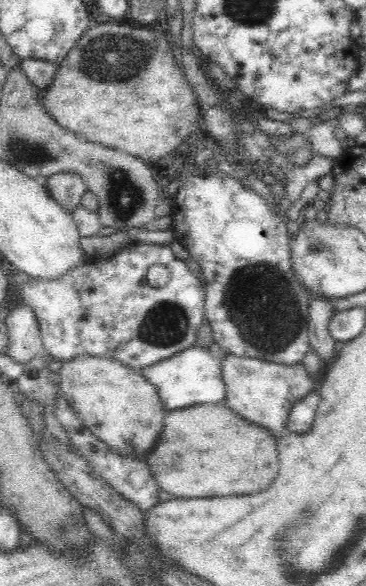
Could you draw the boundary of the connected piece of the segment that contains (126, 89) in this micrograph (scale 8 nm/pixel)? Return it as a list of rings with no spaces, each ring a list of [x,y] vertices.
[[[106,20],[105,22],[97,22],[89,26],[83,36],[80,38],[79,44],[71,50],[68,58],[57,67],[55,78],[51,84],[41,93],[38,94],[47,112],[62,126],[65,130],[75,133],[79,138],[84,140],[99,143],[107,148],[114,148],[125,151],[131,156],[137,157],[148,164],[155,166],[156,169],[161,168],[163,160],[168,162],[170,157],[178,152],[179,146],[185,143],[189,136],[195,136],[195,132],[199,130],[199,123],[201,122],[202,110],[197,101],[197,95],[189,81],[185,78],[185,71],[183,67],[179,67],[175,61],[173,51],[174,44],[172,43],[168,34],[153,31],[147,26],[140,26],[134,23],[116,23],[114,21]]]

